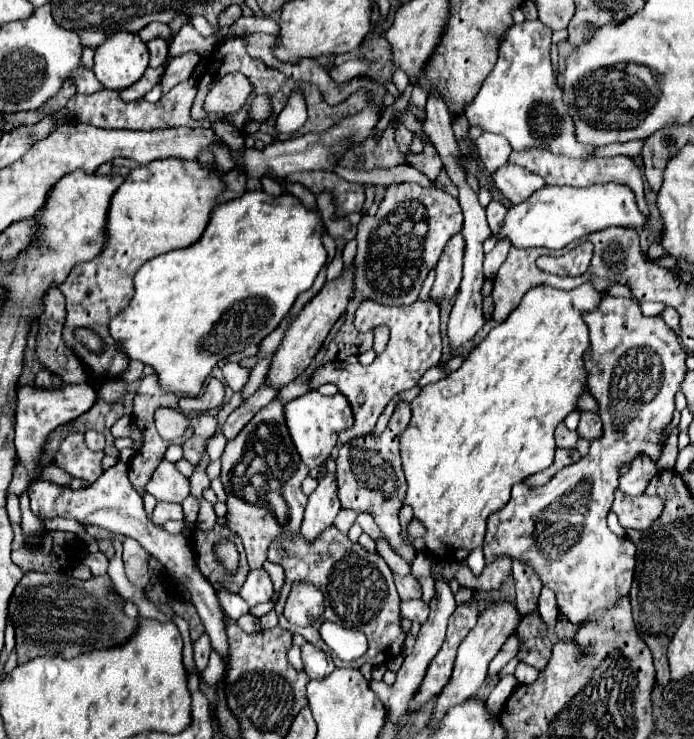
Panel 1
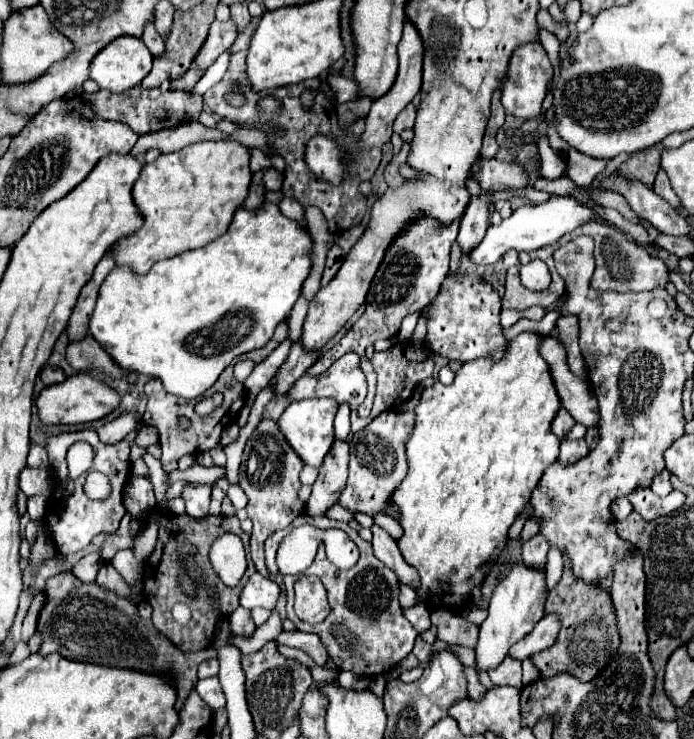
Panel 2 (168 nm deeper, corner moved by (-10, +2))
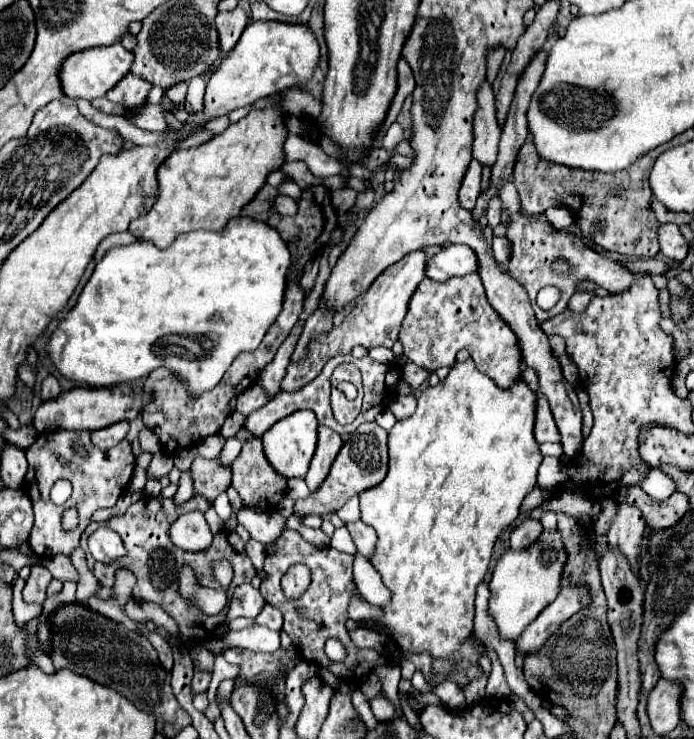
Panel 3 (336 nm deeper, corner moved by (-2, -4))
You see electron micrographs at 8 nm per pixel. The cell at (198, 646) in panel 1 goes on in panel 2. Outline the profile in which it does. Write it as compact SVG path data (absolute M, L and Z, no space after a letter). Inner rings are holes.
M208 660L198 666L198 678L210 678L218 674L218 660Z

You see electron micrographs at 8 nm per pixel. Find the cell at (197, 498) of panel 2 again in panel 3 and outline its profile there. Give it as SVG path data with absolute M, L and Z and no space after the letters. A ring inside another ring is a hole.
M194 510L182 514L170 528L172 542L182 550L206 550L212 542L212 532L204 520L204 514Z

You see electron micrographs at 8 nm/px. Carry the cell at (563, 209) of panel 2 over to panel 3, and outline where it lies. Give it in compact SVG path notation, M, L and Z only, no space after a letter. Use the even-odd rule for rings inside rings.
M450 244L446 250L442 248L428 262L426 276L432 280L448 280L454 276L466 276L478 270L478 256L466 244Z

